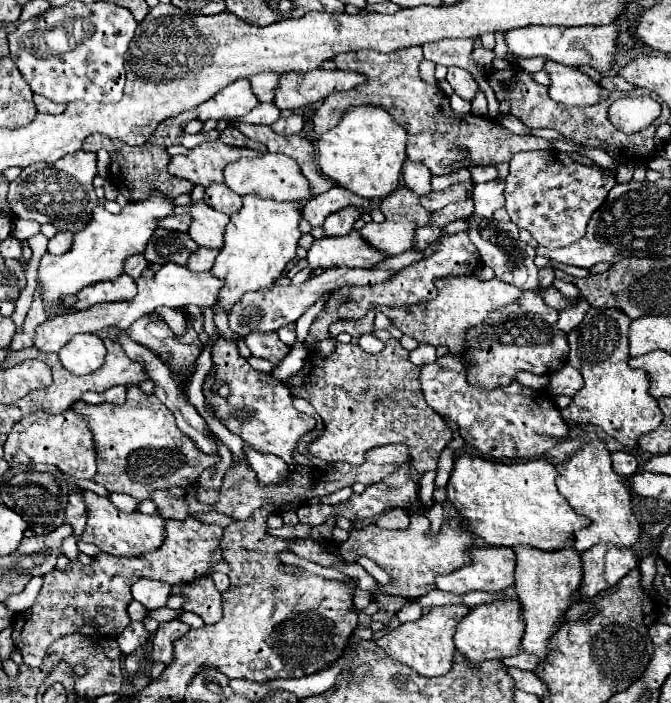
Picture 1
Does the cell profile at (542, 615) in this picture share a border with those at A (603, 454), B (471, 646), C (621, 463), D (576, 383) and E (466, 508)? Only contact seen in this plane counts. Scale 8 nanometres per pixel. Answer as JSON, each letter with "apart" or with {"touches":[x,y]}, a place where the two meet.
{"A":{"touches":[574,548]},"B":{"touches":[522,621]},"C":"apart","D":"apart","E":{"touches":[541,549]}}

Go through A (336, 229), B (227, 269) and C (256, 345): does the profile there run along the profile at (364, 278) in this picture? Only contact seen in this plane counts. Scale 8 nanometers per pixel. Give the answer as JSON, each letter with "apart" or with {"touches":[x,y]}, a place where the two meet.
{"A":"apart","B":{"touches":[250,291]},"C":{"touches":[260,331]}}

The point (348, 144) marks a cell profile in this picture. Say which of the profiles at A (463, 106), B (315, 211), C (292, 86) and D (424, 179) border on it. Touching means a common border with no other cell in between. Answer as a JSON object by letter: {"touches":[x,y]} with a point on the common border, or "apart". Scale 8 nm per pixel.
{"A":"apart","B":{"touches":[352,191]},"C":"apart","D":{"touches":[401,175]}}

